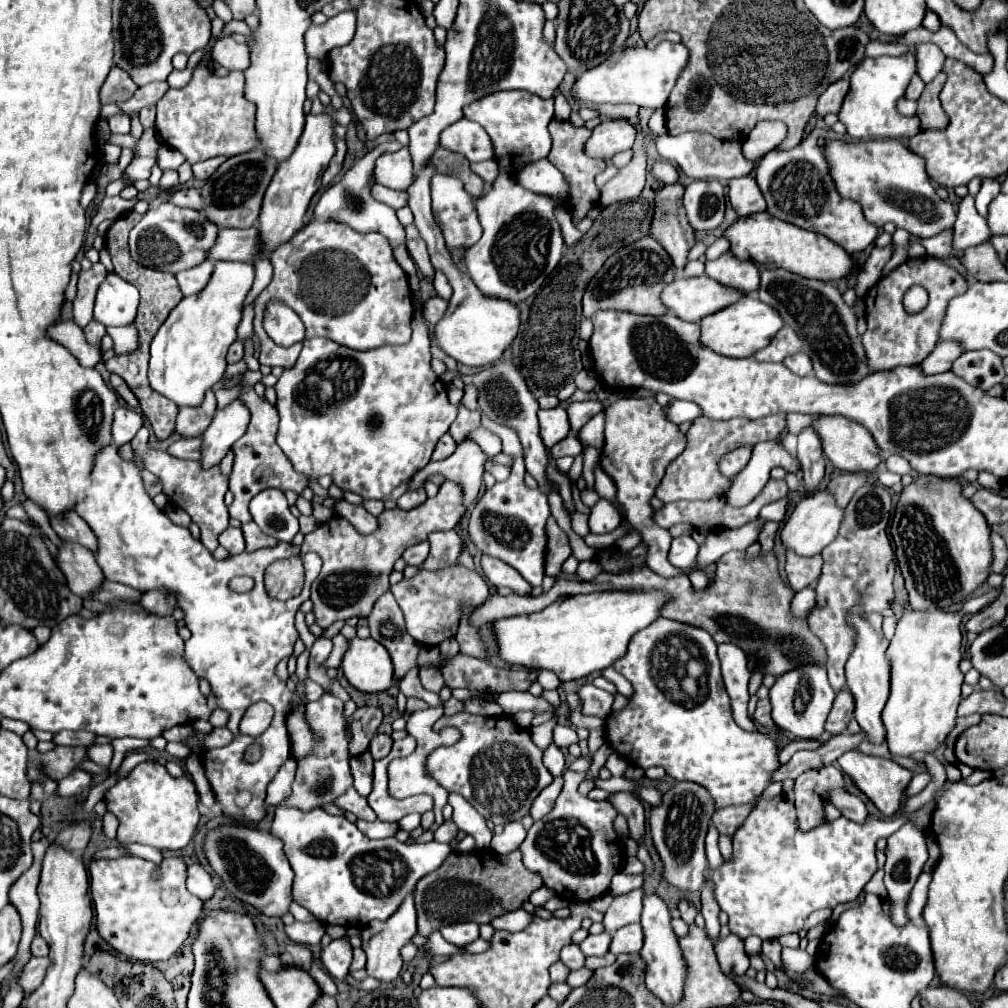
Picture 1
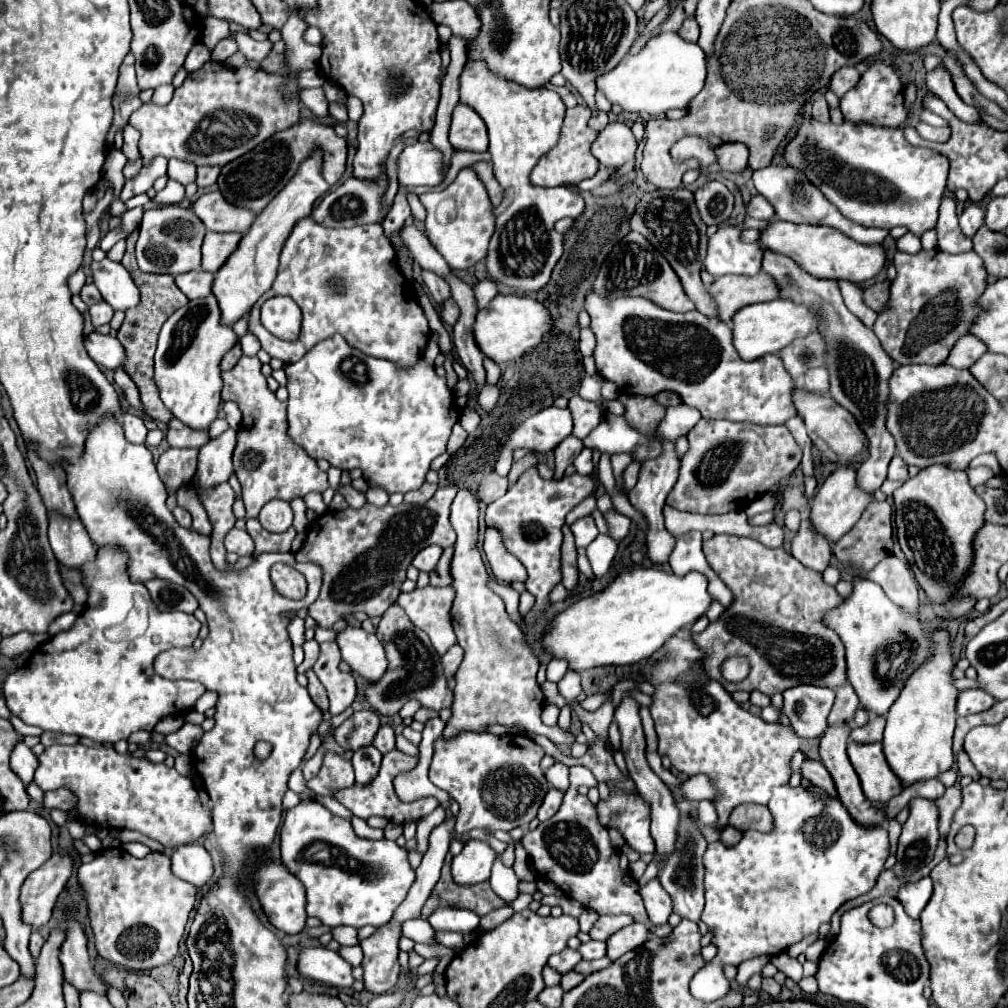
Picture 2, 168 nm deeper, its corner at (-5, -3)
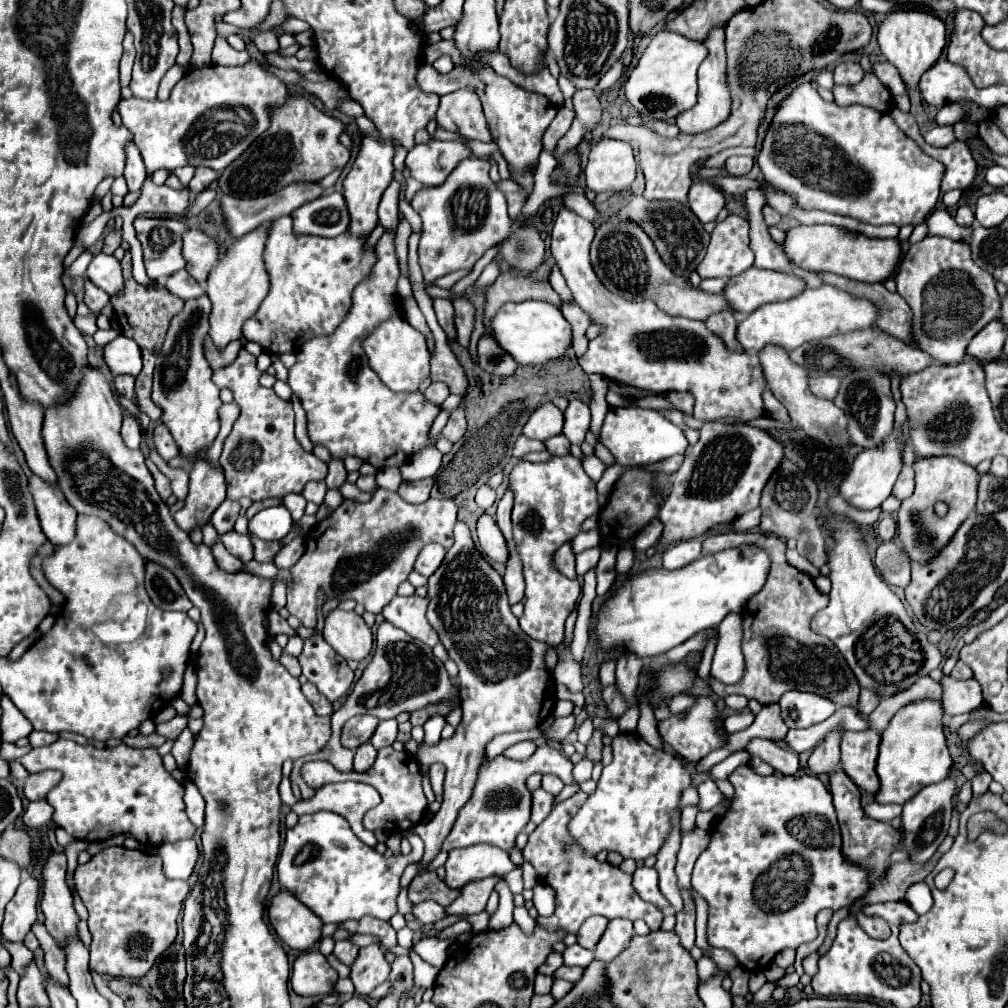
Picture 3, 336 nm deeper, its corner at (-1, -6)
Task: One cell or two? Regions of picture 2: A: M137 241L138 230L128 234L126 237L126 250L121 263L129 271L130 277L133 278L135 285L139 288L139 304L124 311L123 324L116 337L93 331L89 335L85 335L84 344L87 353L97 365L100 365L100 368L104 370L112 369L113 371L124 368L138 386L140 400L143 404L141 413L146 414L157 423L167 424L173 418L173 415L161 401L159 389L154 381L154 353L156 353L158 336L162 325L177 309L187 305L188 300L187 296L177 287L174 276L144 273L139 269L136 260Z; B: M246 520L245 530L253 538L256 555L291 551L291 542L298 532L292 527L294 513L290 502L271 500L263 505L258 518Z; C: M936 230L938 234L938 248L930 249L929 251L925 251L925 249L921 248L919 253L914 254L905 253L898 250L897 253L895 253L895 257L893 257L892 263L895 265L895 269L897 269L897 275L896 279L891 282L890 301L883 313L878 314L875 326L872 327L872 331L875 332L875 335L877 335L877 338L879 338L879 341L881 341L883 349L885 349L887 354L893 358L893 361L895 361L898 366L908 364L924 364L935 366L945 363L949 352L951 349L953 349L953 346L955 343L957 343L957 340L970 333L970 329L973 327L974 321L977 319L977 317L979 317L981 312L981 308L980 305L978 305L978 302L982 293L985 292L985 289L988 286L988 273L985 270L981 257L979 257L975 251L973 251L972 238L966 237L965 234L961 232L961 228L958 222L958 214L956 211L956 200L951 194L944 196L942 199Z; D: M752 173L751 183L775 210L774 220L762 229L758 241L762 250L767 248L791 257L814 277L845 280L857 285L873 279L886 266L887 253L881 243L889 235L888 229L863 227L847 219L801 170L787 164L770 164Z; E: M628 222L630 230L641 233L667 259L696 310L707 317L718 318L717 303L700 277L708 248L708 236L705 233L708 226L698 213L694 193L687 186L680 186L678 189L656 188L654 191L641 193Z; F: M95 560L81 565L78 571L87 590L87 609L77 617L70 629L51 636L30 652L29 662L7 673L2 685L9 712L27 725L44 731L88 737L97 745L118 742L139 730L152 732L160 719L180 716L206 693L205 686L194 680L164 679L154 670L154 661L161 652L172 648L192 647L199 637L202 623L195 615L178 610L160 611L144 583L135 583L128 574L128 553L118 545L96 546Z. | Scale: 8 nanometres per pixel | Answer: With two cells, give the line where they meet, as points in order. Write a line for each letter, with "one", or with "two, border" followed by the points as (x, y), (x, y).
A: two, border (116, 335), (126, 353), (124, 367)
B: two, border (258, 518), (257, 520), (260, 524), (270, 532), (280, 533), (291, 526)
C: two, border (938, 248), (952, 253), (972, 250)
D: two, border (774, 220), (780, 219), (790, 222), (827, 225), (840, 230), (859, 242), (880, 244)
E: one
F: one

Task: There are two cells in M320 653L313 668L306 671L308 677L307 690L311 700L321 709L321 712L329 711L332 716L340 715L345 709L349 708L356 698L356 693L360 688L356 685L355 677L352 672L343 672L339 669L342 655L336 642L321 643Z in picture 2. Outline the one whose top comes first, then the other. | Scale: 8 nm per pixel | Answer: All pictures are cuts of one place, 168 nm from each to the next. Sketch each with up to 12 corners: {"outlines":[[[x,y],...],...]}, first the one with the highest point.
{"outlines":[[[321,643],[312,670],[327,690],[328,711],[340,715],[360,688],[339,669],[337,643]],[[311,669],[306,689],[311,700],[321,709],[329,710],[327,690]]]}

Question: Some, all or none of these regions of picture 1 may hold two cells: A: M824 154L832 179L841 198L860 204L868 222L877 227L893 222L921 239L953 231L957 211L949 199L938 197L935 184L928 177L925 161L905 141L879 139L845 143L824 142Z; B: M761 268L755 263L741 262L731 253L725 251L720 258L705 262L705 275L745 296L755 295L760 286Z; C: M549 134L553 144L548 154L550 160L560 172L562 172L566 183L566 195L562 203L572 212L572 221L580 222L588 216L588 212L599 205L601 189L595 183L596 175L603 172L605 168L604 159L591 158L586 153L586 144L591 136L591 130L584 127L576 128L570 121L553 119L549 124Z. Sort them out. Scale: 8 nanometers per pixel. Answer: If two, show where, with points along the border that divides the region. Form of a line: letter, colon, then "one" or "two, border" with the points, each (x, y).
A: one
B: one
C: one

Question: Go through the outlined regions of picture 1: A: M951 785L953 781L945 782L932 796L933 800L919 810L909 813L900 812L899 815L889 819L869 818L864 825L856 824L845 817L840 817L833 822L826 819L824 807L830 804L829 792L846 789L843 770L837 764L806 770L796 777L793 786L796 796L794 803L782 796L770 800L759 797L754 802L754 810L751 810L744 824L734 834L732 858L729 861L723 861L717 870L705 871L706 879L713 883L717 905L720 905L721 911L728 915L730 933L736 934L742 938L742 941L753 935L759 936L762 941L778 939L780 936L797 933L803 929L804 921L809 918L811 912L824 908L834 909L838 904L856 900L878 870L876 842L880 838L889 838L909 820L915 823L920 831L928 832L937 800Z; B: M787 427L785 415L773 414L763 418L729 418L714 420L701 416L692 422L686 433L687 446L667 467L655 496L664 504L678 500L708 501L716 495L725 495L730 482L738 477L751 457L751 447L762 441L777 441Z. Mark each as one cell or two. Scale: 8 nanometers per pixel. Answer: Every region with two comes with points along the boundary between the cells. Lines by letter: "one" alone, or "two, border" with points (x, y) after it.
A: two, border (793, 803), (795, 822), (800, 830), (807, 831), (826, 822)
B: two, border (750, 447), (747, 444), (739, 445), (728, 451), (717, 462), (718, 470), (730, 481)

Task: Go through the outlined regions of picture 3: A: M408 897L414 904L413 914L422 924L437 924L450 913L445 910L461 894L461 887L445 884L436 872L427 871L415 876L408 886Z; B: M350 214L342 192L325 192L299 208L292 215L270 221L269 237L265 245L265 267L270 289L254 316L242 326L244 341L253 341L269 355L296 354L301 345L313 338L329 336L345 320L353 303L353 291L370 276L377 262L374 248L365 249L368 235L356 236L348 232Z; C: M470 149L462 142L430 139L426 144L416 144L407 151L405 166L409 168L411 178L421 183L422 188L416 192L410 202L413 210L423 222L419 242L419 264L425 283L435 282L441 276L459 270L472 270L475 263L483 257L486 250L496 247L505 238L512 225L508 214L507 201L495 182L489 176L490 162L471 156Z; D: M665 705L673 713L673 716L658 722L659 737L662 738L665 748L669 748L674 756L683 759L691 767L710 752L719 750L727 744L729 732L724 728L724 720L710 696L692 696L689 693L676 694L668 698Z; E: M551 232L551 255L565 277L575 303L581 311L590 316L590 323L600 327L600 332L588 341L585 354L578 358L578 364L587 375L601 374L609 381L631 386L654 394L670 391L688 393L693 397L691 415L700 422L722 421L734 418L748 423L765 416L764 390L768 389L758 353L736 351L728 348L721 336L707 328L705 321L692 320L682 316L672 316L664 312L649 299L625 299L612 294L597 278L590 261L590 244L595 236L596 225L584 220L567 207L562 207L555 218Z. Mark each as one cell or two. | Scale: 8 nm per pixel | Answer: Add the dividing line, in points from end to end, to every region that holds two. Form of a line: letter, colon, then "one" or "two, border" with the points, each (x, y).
A: two, border (414, 905), (426, 899), (432, 899), (444, 907)
B: two, border (292, 215), (292, 230), (299, 236), (310, 234), (334, 236), (345, 230), (347, 231)
C: two, border (470, 156), (464, 158), (439, 185), (422, 187)
D: two, border (694, 696), (694, 702), (689, 707), (673, 714)
E: one

